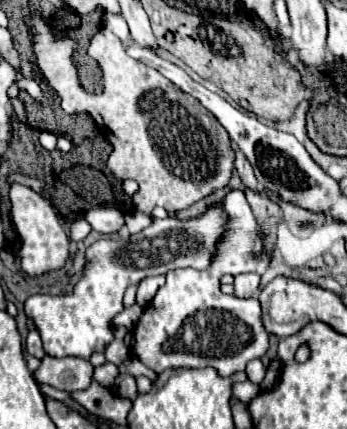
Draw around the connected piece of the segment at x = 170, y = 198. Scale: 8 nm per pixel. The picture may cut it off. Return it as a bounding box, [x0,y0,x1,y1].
[29,16,233,214]

